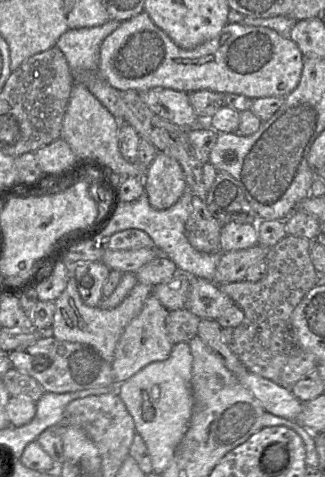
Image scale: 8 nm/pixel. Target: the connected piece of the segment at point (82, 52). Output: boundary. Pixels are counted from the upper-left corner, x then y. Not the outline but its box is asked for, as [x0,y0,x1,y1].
[55,20,123,122]

